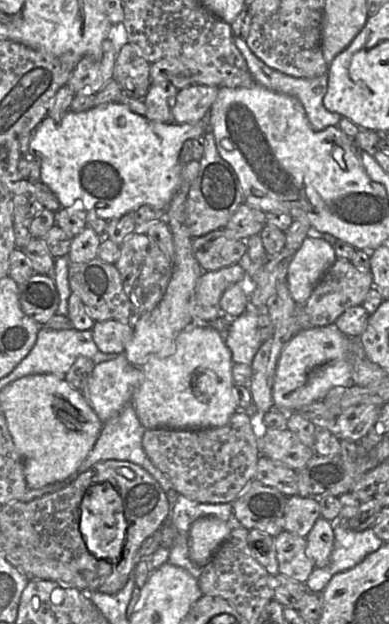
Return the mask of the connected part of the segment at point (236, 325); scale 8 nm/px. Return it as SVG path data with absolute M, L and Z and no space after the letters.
M244 312L237 318L231 318L225 342L231 350L234 363L251 366L257 351L261 347L258 317L259 312Z

